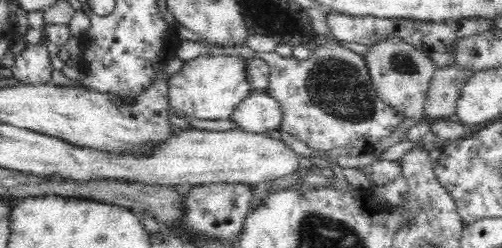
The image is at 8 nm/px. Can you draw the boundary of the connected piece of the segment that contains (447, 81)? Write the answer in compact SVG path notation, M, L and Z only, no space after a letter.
M458 67L437 69L429 82L424 104L425 118L441 120L452 118L456 114L456 102L465 81L475 73L469 73Z

